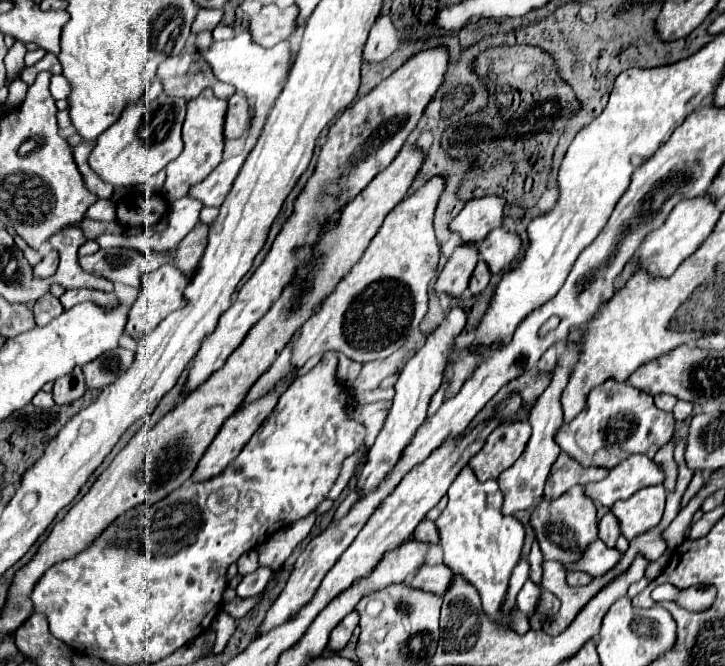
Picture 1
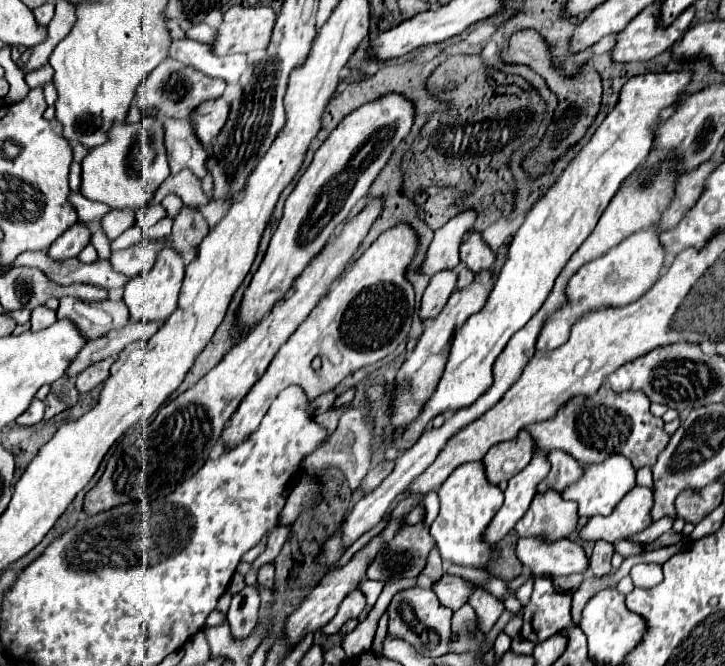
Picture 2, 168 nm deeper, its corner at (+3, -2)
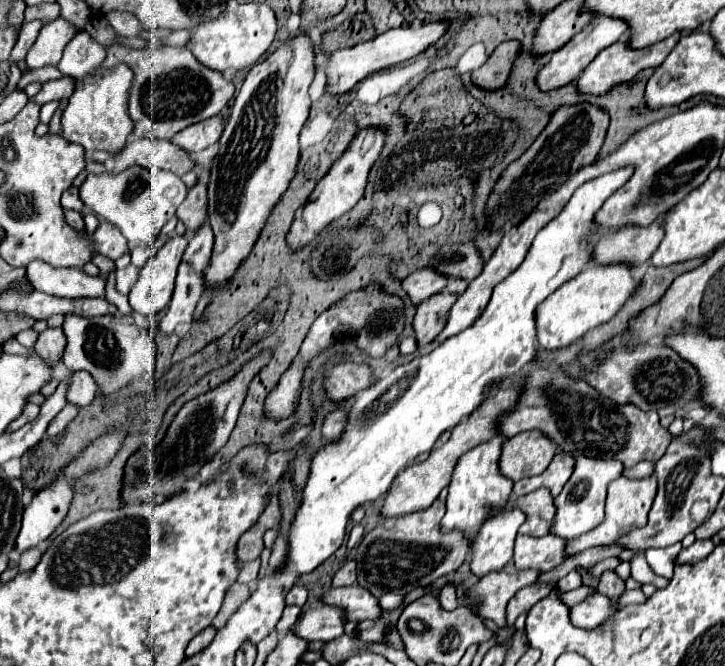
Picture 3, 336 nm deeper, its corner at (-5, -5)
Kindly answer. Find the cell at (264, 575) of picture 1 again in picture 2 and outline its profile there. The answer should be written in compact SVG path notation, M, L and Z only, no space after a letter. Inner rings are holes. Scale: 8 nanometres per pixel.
M245 586L239 594L233 596L227 620L231 626L231 636L235 640L247 638L253 632L257 624L257 610L259 610L259 592L255 586Z

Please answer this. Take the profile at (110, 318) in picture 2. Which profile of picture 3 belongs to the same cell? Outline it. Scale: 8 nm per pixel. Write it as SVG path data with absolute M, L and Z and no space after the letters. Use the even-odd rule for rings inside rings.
M65 315L63 333L67 337L63 363L69 369L89 371L101 389L103 395L109 395L129 381L141 377L145 371L153 369L155 363L155 341L149 337L145 327L139 327L133 315L103 315L103 317L81 317Z

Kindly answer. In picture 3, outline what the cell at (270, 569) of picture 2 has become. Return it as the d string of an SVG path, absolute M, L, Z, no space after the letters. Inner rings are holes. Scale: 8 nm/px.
M297 583L285 595L285 603L287 605L299 605L299 607L303 607L305 601L307 601L307 591L305 591L303 585L297 585Z

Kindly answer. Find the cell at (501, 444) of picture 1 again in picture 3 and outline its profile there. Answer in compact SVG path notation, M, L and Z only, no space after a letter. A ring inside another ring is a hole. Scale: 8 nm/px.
M523 431L503 441L499 471L511 481L539 475L547 469L555 451L557 445L549 443L541 431Z

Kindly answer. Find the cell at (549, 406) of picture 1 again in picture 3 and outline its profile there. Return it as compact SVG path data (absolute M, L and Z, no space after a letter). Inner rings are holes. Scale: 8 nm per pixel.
M519 507L505 509L497 513L477 535L477 547L473 547L471 571L477 577L487 575L489 571L501 571L513 557L513 545L517 529L525 523L525 513Z

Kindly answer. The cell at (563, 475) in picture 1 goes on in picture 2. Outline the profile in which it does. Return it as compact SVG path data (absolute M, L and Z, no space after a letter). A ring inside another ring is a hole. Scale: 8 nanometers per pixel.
M553 450L553 452L549 452L547 460L551 464L551 470L549 470L547 478L541 482L541 486L537 486L539 492L545 492L549 488L561 492L569 484L573 484L577 480L577 476L583 474L583 466L577 460L573 460L573 456L569 456L567 452Z

